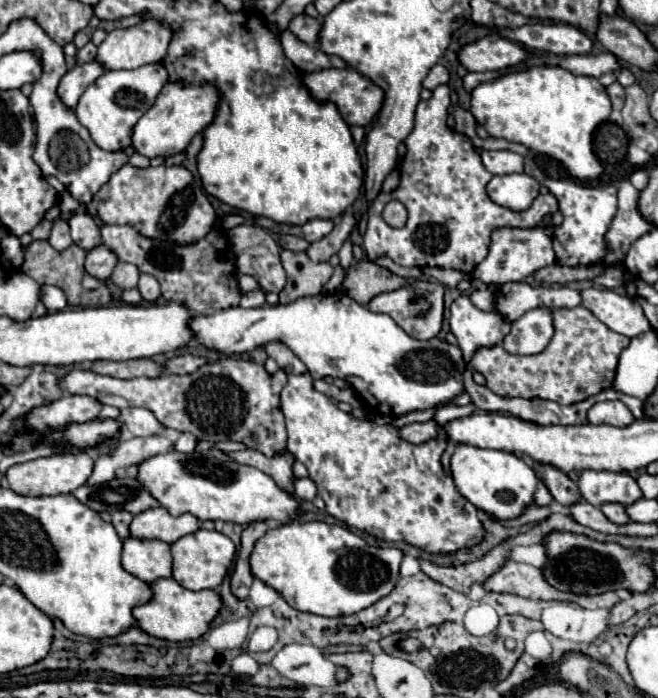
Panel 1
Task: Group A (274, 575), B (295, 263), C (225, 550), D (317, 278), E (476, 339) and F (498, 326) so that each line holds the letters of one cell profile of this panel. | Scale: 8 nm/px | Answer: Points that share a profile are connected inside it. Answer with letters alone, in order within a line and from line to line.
A
B D
C
E F

